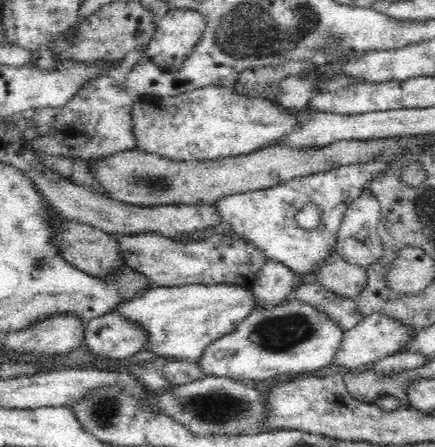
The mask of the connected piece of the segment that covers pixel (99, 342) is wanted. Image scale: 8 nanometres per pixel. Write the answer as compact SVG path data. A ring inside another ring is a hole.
M118 311L89 319L85 347L89 354L105 360L127 360L146 350L148 331Z

